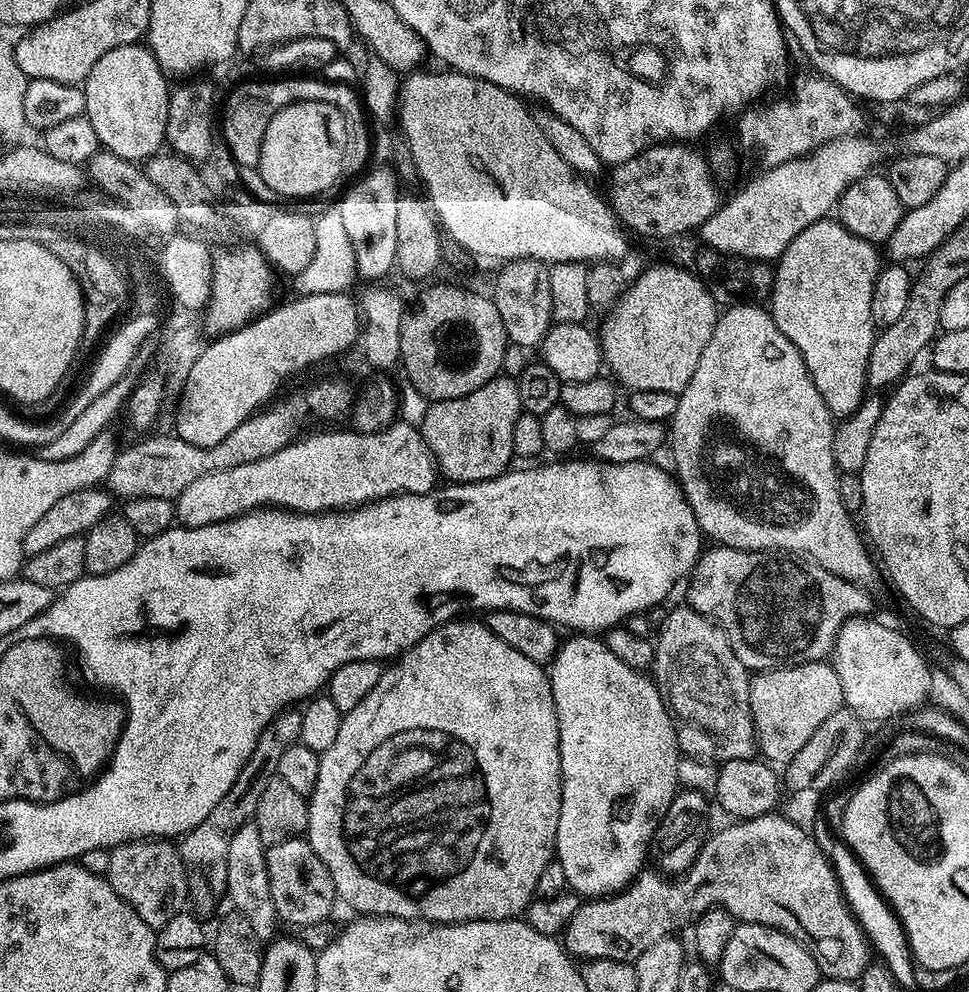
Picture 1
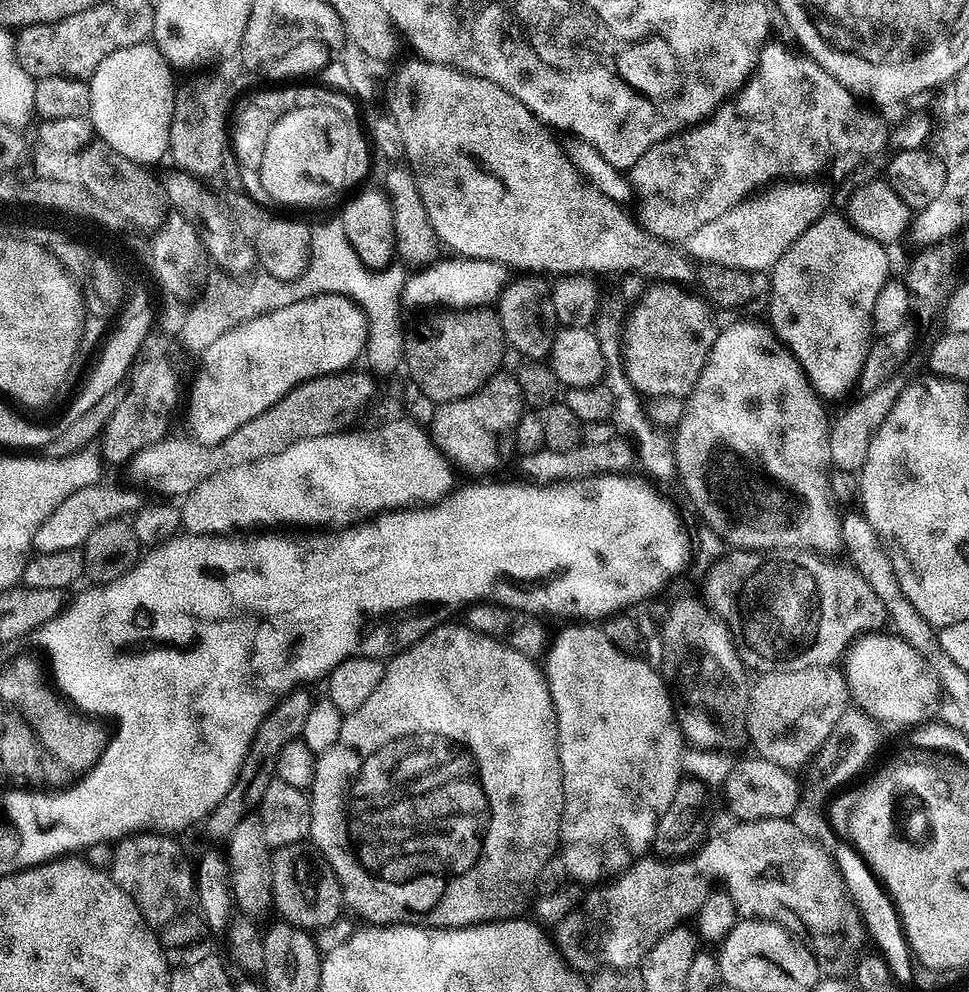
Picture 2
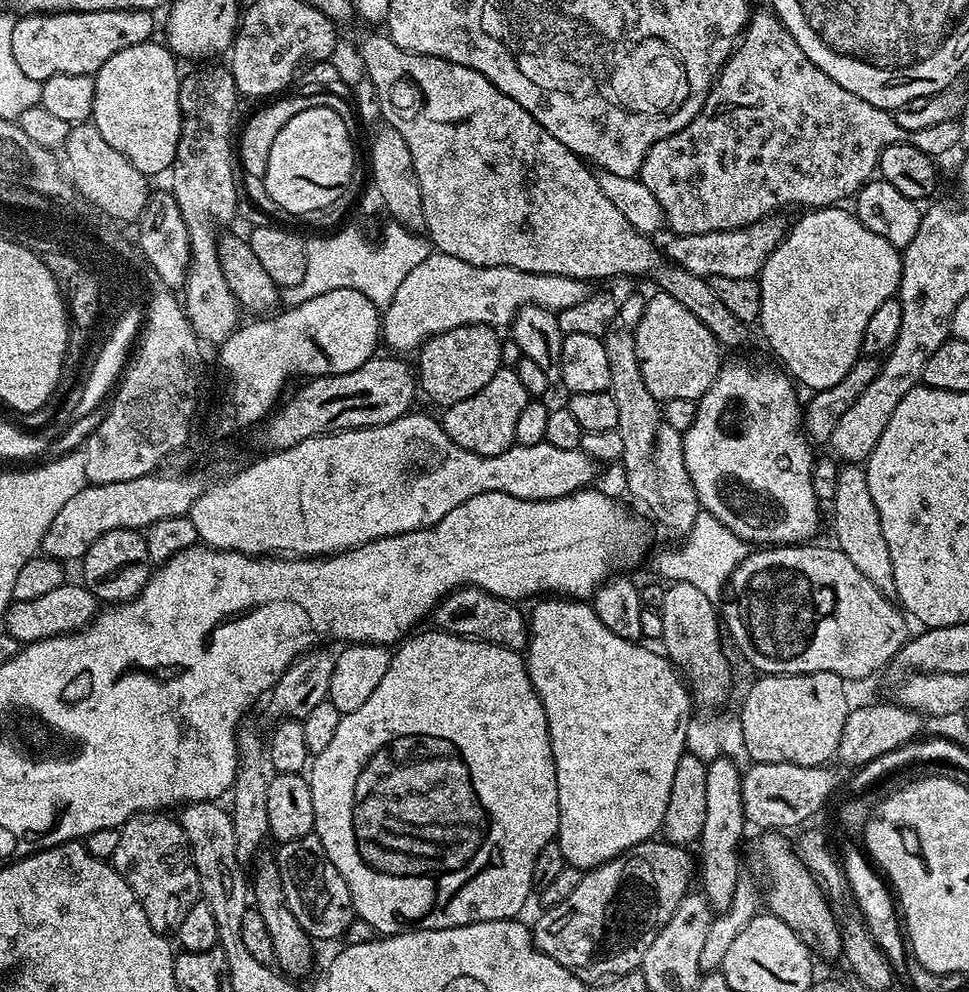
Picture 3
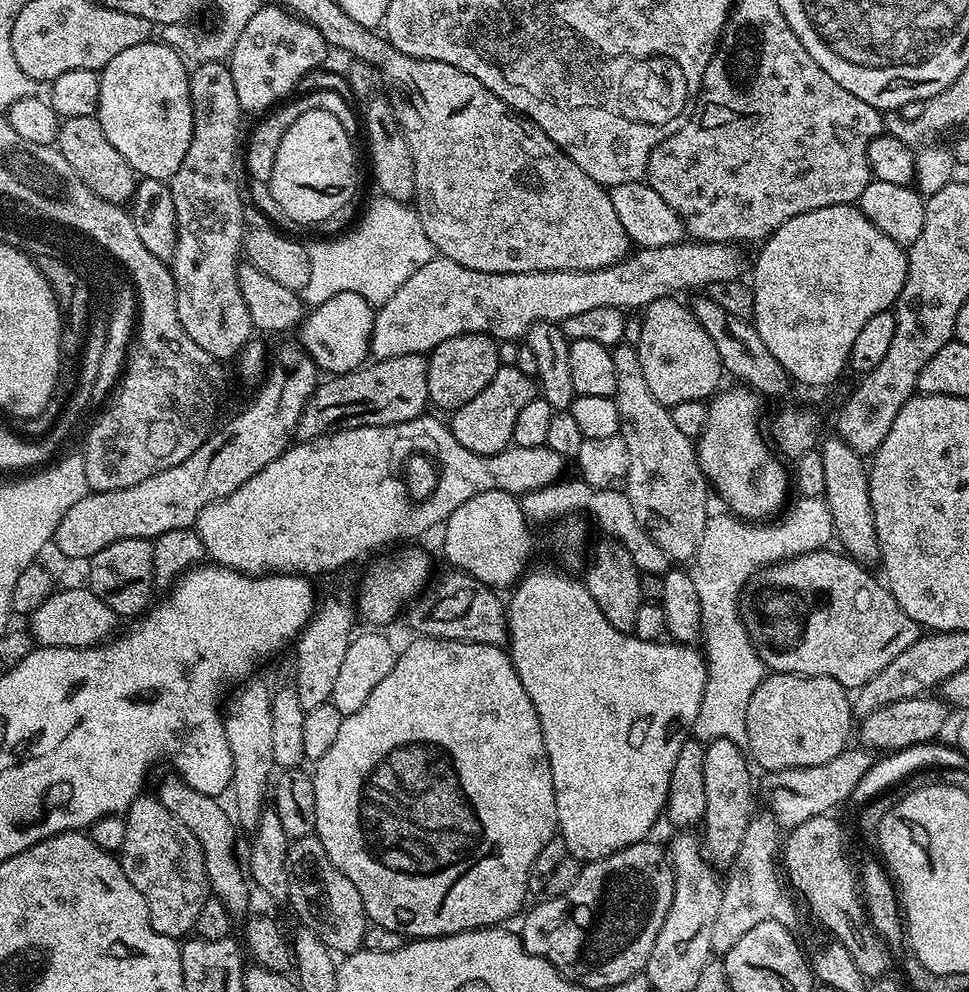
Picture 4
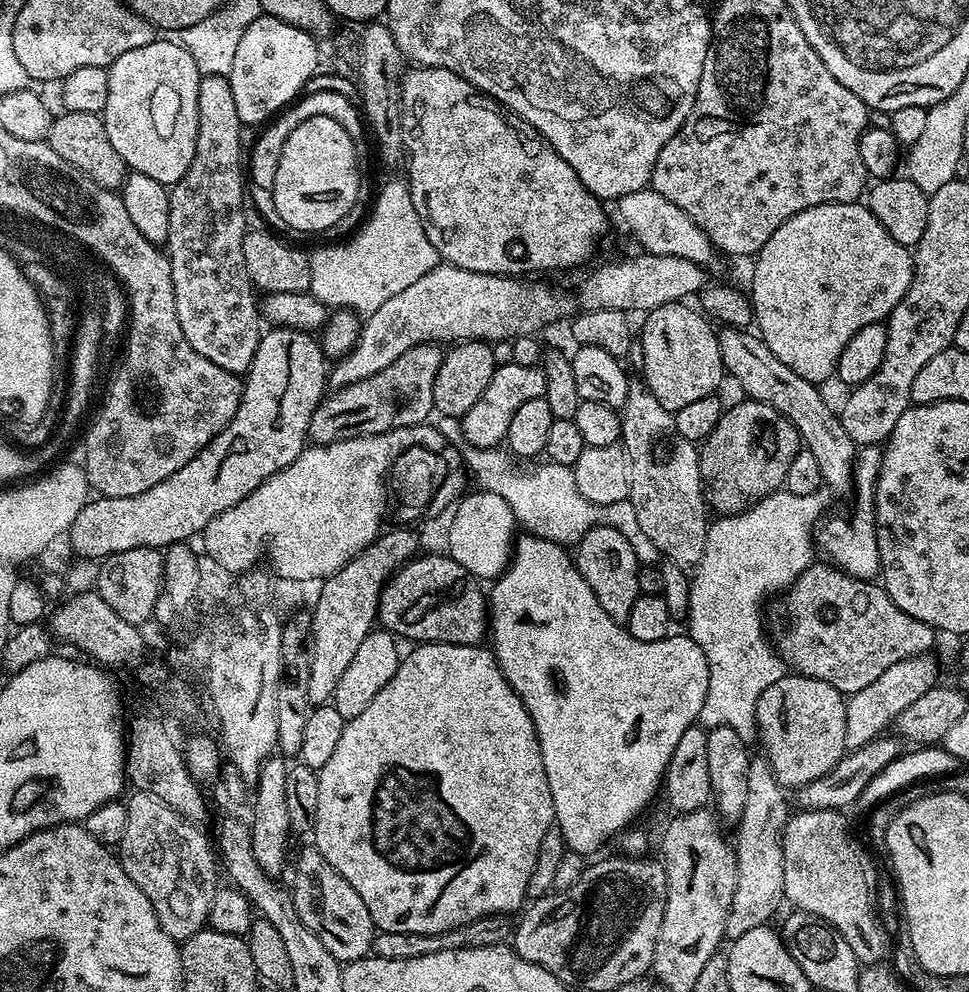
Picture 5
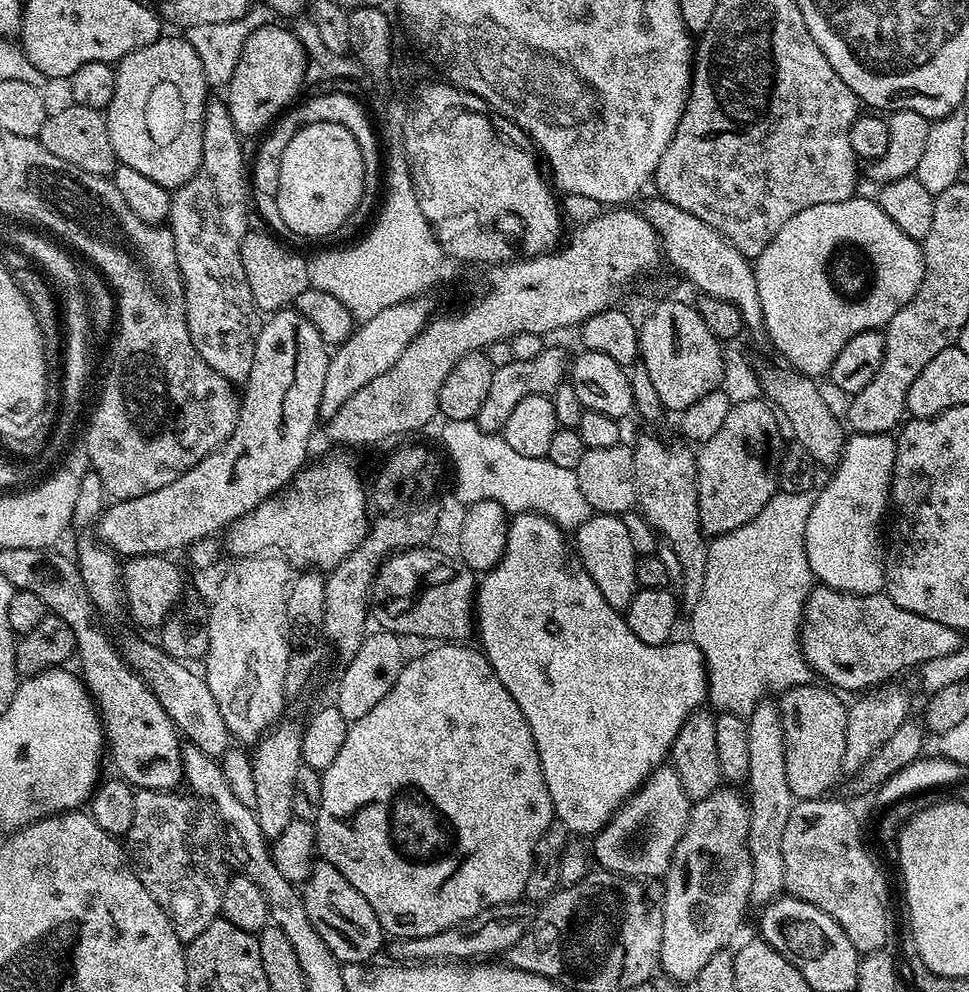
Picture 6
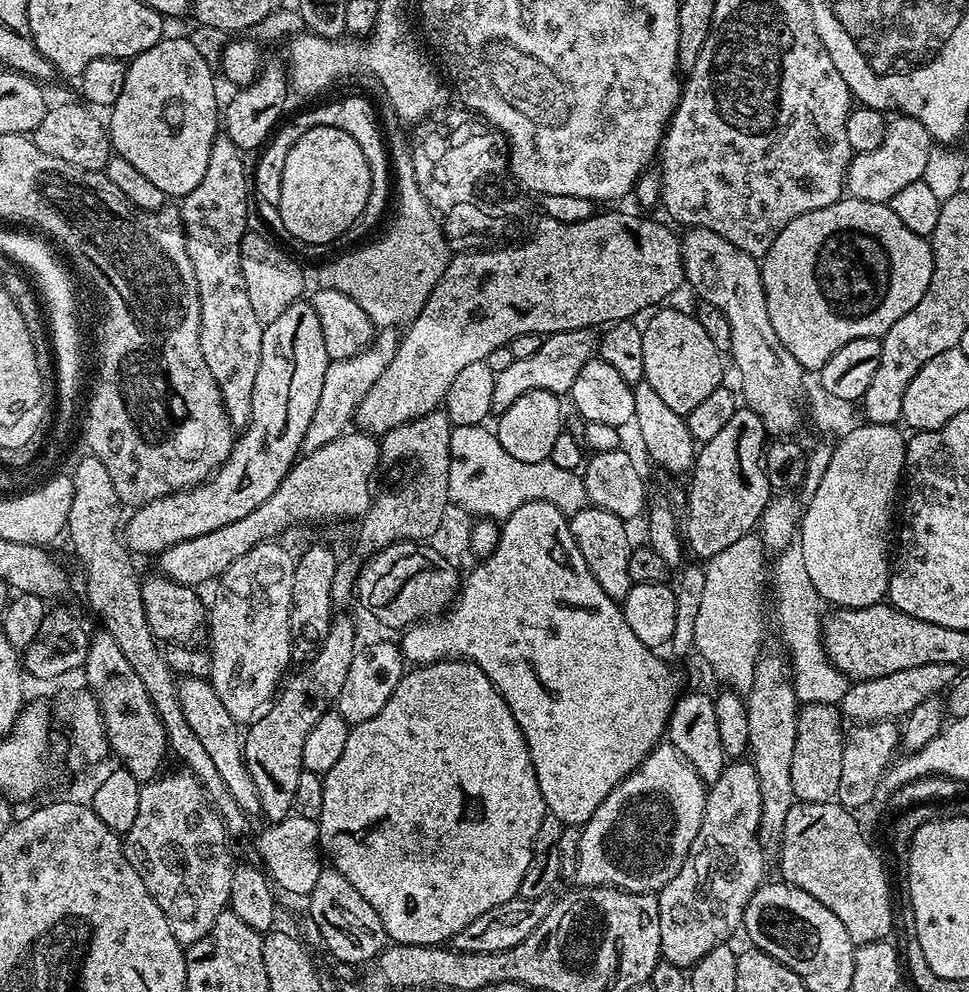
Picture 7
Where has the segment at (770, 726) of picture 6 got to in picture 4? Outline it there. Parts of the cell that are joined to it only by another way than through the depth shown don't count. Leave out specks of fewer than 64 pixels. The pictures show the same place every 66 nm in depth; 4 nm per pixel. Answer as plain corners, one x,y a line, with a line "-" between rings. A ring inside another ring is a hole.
753,815
746,826
746,835
738,854
732,860
723,881
724,893
722,906
718,908
718,919
714,922
714,931
710,934
710,946
717,957
724,957
745,934
754,930
758,922
773,919
779,925
793,929
798,920
798,912
789,896
784,892
784,882
778,861
782,856
782,832
771,815

